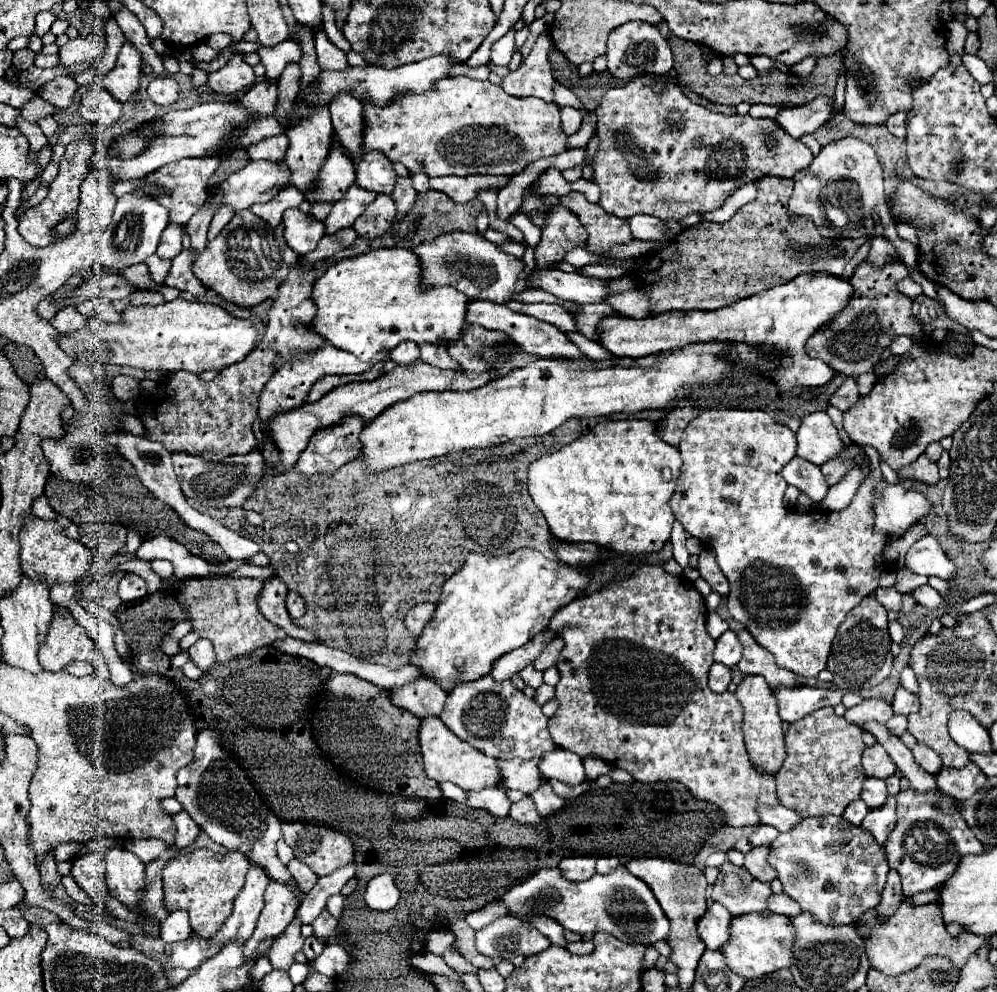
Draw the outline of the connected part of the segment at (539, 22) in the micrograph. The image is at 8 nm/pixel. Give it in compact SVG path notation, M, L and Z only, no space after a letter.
M546 13L539 19L535 19L530 25L530 35L527 38L524 46L521 48L522 61L528 56L533 47L533 44L539 34L547 32L547 28L550 28L550 24L552 23L551 19L552 15L550 13Z

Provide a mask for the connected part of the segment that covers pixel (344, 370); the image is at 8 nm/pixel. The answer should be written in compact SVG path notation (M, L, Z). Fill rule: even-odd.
M324 344L308 354L298 354L294 356L290 362L282 364L280 368L276 368L274 376L268 380L268 384L264 386L262 394L260 394L260 408L258 408L258 414L262 418L262 426L276 414L280 412L290 412L292 408L296 406L302 406L304 404L304 398L306 398L306 392L310 392L312 384L318 382L322 376L328 376L328 374L362 374L366 370L370 370L376 362L382 362L390 356L390 352L380 352L378 356L374 356L374 360L370 362L360 362L354 354L350 352L342 352L338 348L334 348L332 344Z

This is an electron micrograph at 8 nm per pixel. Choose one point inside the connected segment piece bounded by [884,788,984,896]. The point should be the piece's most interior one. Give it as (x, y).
(924, 848)

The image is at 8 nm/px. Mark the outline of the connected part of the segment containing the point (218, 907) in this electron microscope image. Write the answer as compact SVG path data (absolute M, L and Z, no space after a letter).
M194 850L190 854L178 854L176 860L170 860L162 872L164 882L164 904L170 912L186 910L190 916L190 928L196 936L208 940L212 938L224 920L232 912L234 898L238 896L244 876L250 868L250 862L240 852L216 854L210 850Z

